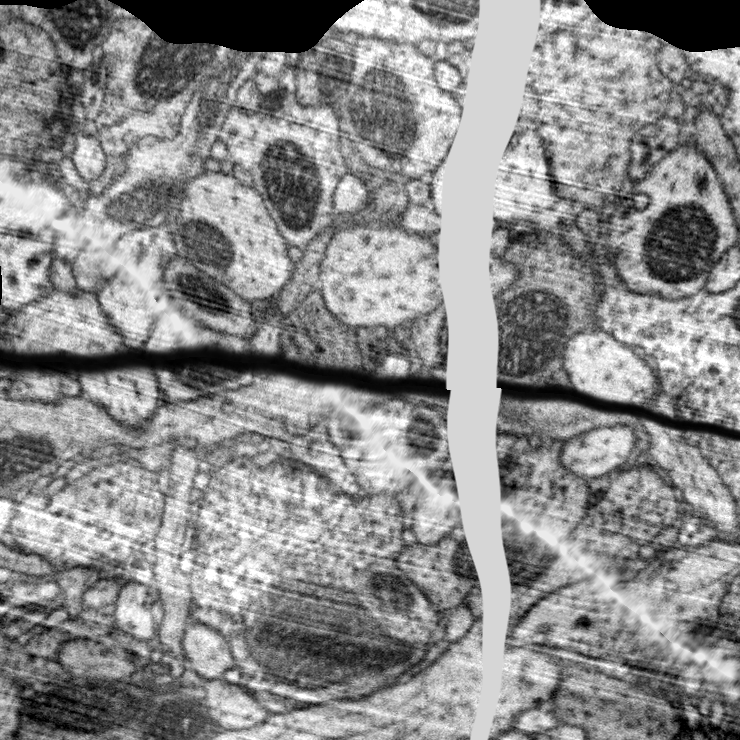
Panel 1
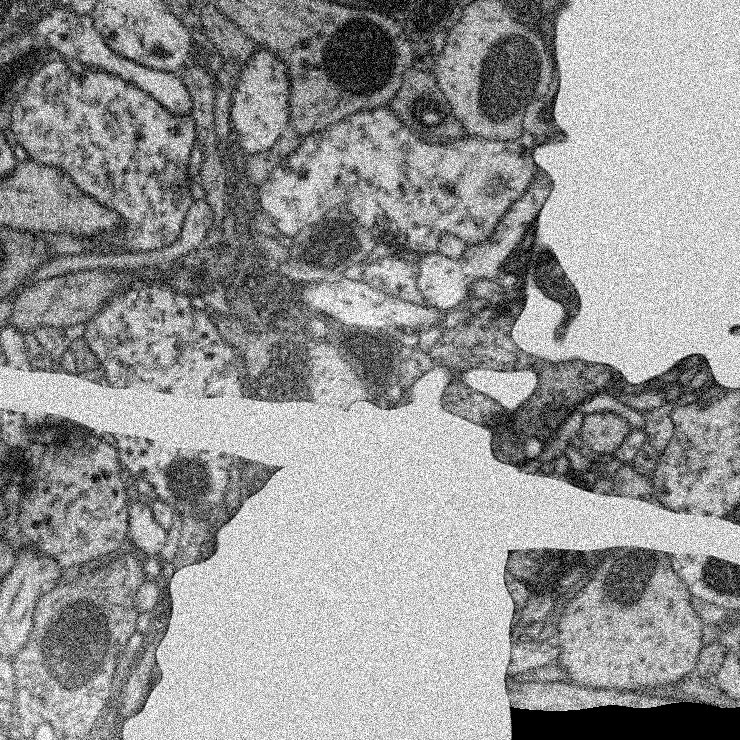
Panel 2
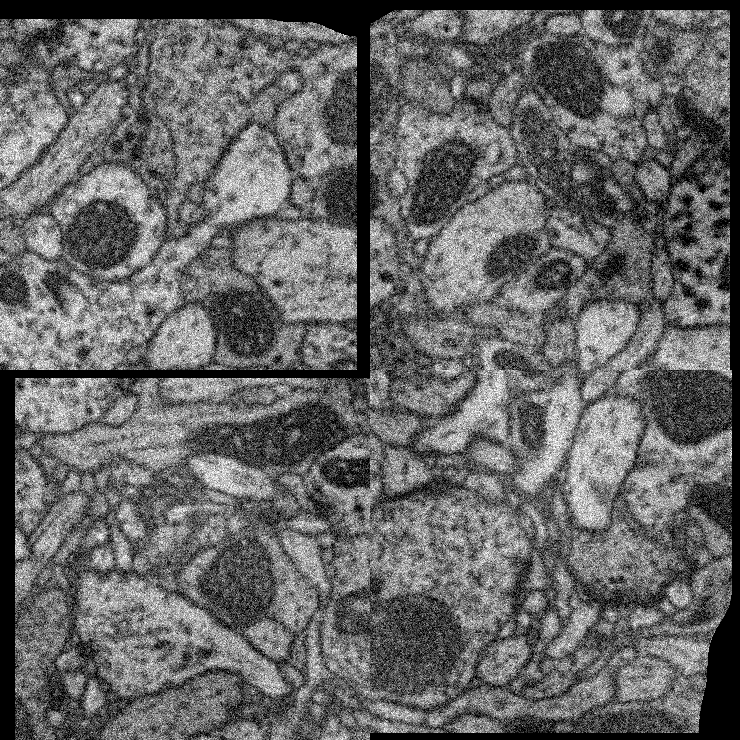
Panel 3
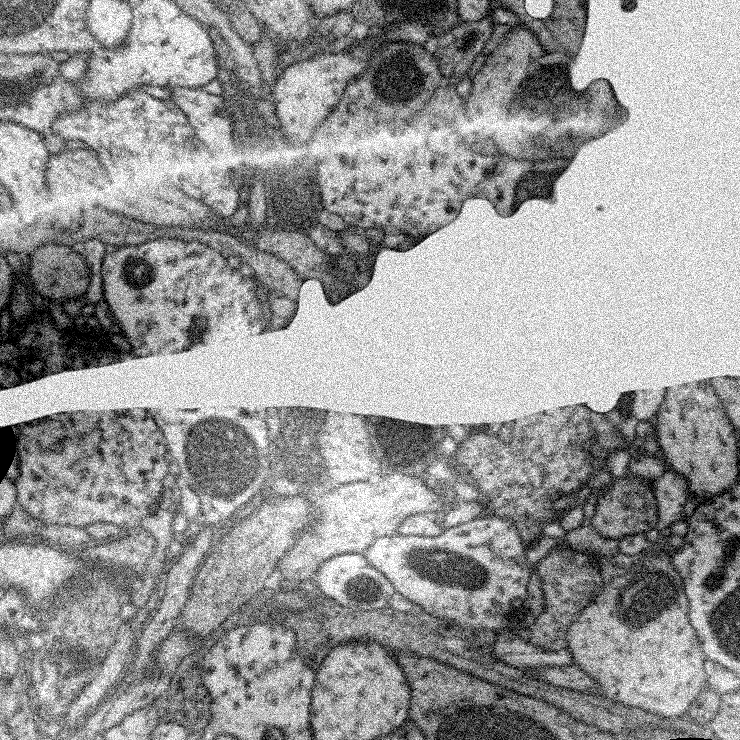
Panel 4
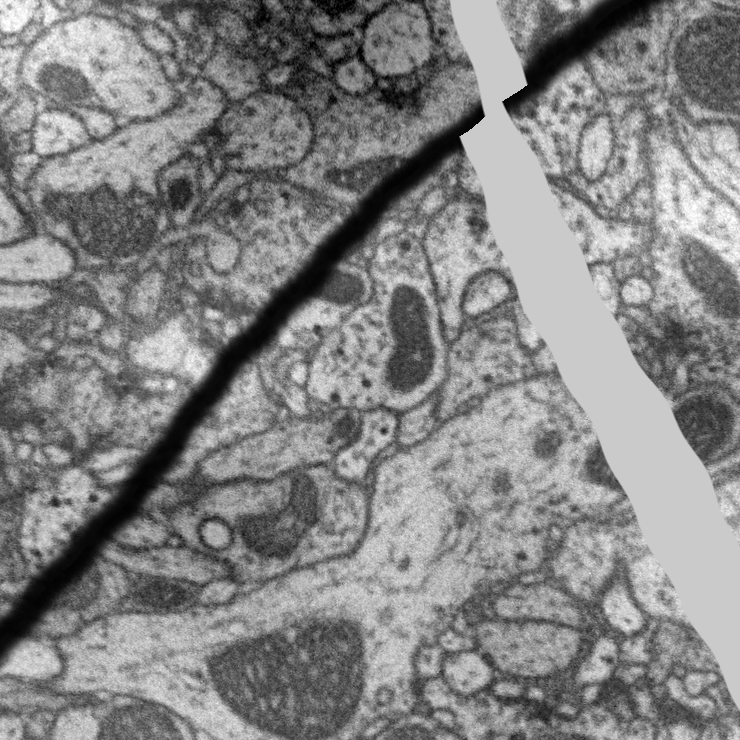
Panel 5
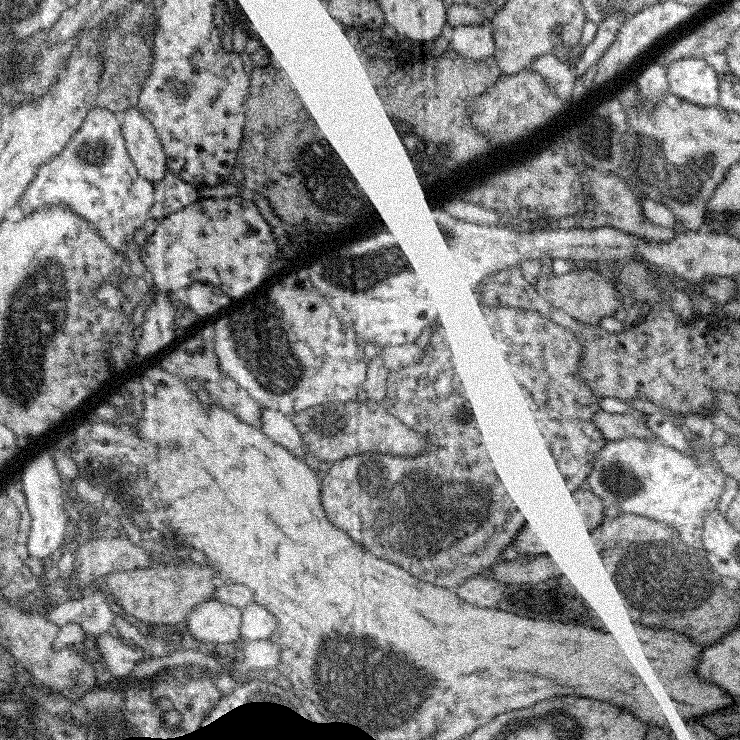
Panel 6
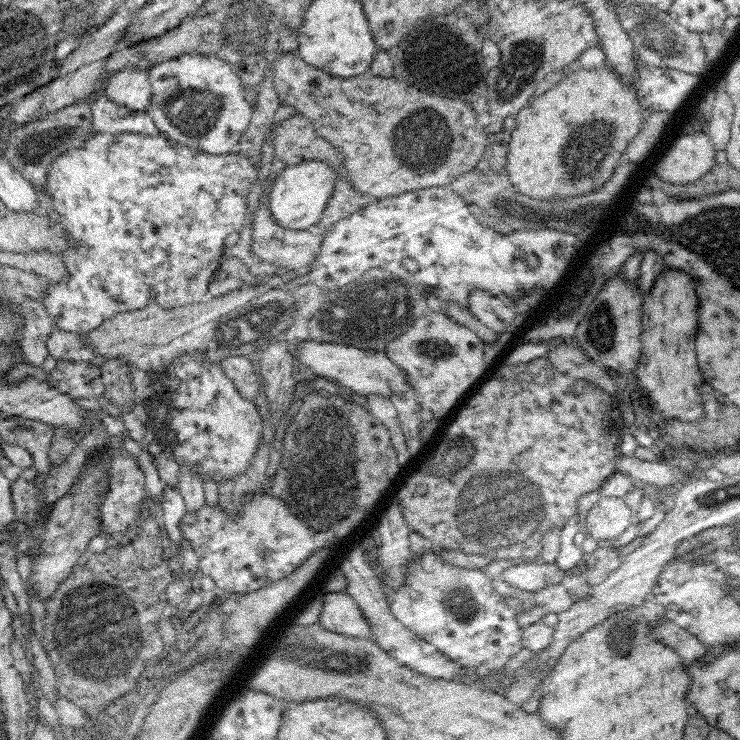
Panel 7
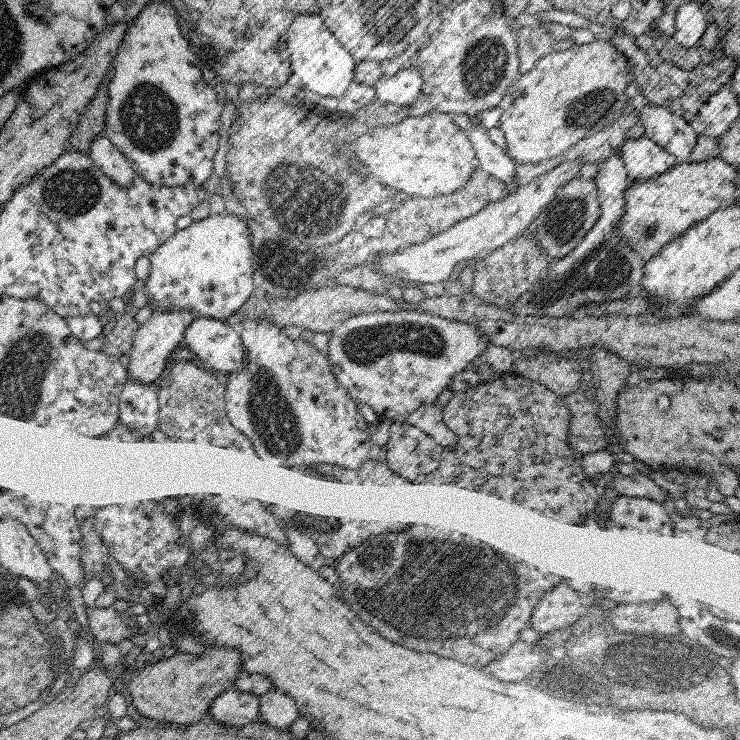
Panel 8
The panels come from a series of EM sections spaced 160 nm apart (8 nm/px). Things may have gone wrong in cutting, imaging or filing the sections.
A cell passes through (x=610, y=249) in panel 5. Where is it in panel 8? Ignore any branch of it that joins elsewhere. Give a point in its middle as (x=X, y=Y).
(x=208, y=268)

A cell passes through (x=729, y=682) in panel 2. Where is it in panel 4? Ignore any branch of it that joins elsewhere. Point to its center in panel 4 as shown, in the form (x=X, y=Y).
(x=729, y=724)

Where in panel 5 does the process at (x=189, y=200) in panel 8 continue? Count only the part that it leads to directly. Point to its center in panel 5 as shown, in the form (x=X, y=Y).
(x=628, y=166)

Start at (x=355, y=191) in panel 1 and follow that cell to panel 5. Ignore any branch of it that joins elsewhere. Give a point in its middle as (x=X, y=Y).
(x=351, y=75)

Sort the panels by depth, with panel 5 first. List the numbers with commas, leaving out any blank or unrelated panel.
5, 6, 8, 1, 3, 7, 2, 4

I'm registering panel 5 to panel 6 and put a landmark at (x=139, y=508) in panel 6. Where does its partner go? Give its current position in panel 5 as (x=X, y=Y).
(x=528, y=548)

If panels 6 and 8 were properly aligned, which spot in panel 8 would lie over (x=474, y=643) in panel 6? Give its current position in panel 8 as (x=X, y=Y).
(x=484, y=723)

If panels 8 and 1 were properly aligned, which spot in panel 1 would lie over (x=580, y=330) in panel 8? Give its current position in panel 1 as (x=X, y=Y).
(x=211, y=409)

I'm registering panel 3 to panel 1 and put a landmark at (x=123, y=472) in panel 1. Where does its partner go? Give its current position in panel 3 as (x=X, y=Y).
(x=601, y=510)

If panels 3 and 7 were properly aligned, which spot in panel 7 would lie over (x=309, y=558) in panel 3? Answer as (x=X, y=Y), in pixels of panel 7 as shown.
(x=396, y=440)

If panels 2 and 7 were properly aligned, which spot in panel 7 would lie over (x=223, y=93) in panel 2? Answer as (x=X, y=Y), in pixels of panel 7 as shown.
(x=280, y=171)

